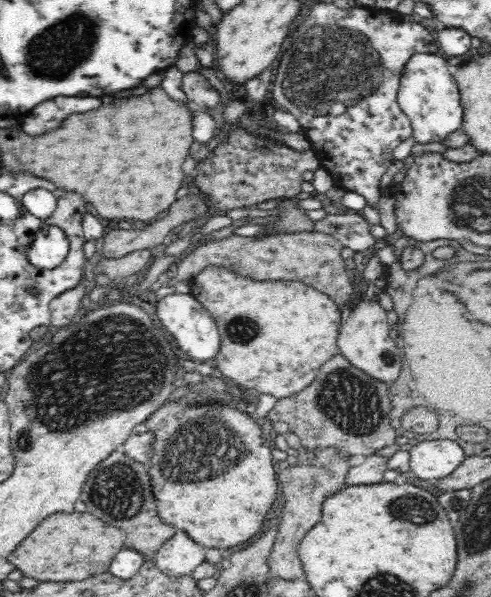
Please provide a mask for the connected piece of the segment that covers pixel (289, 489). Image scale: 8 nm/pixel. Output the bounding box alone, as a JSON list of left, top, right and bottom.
[268,445,351,581]

